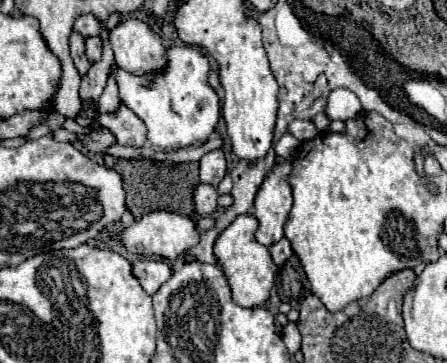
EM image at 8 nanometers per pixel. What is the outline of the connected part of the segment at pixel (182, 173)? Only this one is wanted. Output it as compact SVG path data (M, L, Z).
M114 157L108 165L114 169L122 181L124 181L124 191L126 191L126 205L134 219L140 219L144 213L152 213L156 209L166 209L172 213L182 213L190 215L194 213L194 201L192 201L192 189L196 187L198 181L198 163L180 163L172 169L156 167L154 161L148 159L118 159Z

